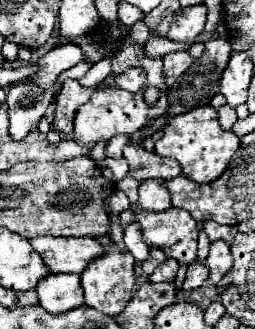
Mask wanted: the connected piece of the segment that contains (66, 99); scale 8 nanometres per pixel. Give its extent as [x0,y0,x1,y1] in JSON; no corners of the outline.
[52,79,96,133]

